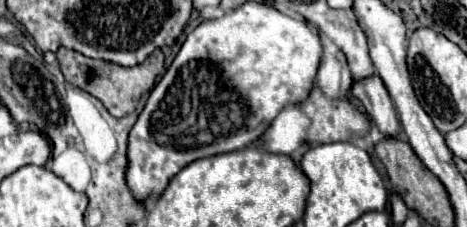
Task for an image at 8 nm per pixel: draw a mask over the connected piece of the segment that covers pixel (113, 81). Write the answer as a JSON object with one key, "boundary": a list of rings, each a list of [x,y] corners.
{"boundary":[[[64,47],[58,49],[56,57],[60,61],[60,69],[62,69],[66,81],[70,85],[76,85],[82,91],[90,93],[92,97],[100,99],[102,105],[108,109],[108,113],[114,115],[114,117],[124,117],[124,115],[132,113],[136,109],[140,97],[154,87],[156,77],[164,69],[164,53],[160,49],[154,51],[150,55],[150,59],[146,59],[144,63],[134,65],[134,67],[122,67],[122,65],[102,61],[102,59],[88,59],[84,55],[80,55],[76,51],[70,51],[70,49],[64,49]]]}

